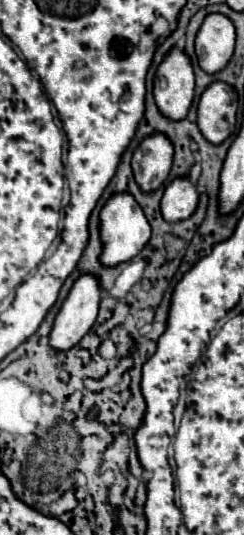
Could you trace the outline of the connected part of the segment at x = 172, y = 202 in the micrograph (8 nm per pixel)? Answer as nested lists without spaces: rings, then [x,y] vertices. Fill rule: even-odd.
[[[175,178],[165,186],[165,194],[161,198],[161,214],[167,222],[181,222],[189,218],[199,202],[199,194],[195,186],[187,178]]]

